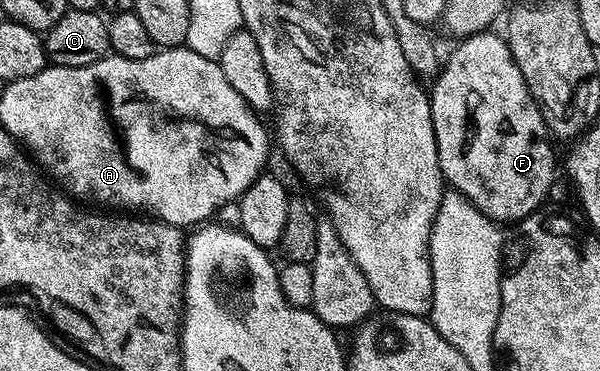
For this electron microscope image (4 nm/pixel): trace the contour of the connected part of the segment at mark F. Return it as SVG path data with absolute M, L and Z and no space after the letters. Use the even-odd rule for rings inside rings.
M492 33L459 39L452 55L445 62L443 59L430 86L434 136L445 183L453 191L464 194L493 222L515 224L543 207L540 205L556 178L556 154L552 151L553 139L544 122L544 111L526 88L526 80L522 80L522 72L514 64L507 41Z

